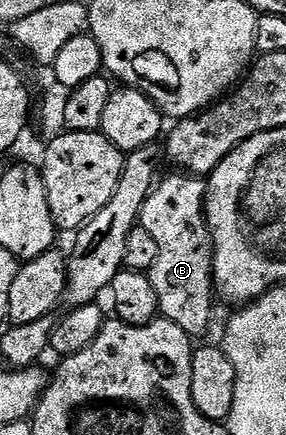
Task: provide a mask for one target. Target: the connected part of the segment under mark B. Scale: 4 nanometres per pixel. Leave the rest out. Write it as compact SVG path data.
M178 174L171 180L159 179L144 202L140 227L156 241L156 266L148 273L156 290L158 311L176 322L192 338L210 324L214 316L214 243L206 224L206 180L193 174Z

